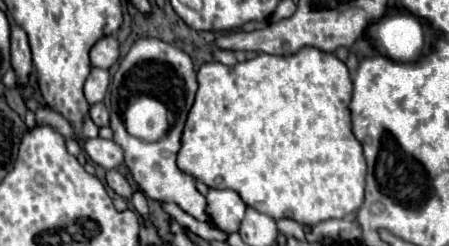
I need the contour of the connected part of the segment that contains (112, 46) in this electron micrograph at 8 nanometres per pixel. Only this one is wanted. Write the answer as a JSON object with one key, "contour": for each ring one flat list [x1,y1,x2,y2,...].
{"contour":[[102,37,90,51,92,67,112,67,120,57,120,43,116,37]]}

